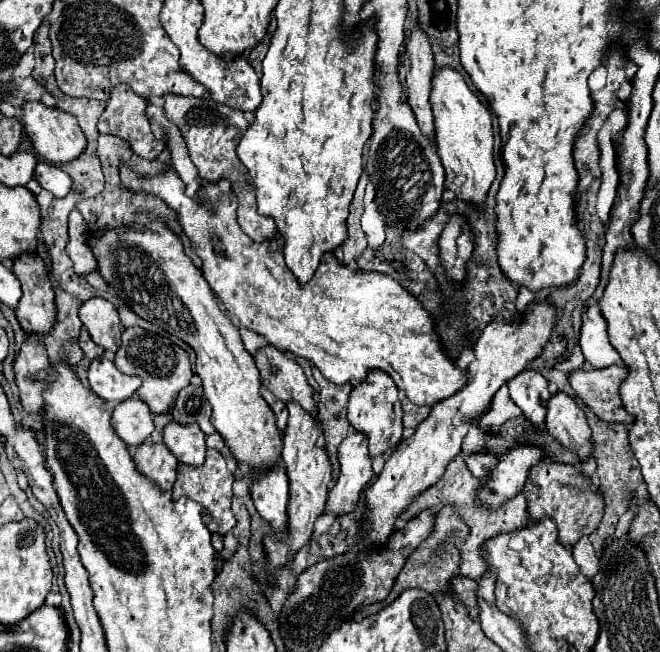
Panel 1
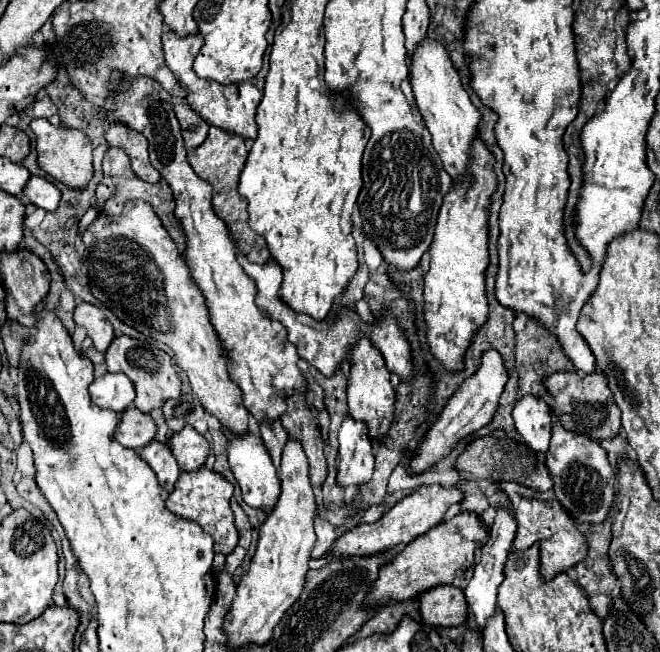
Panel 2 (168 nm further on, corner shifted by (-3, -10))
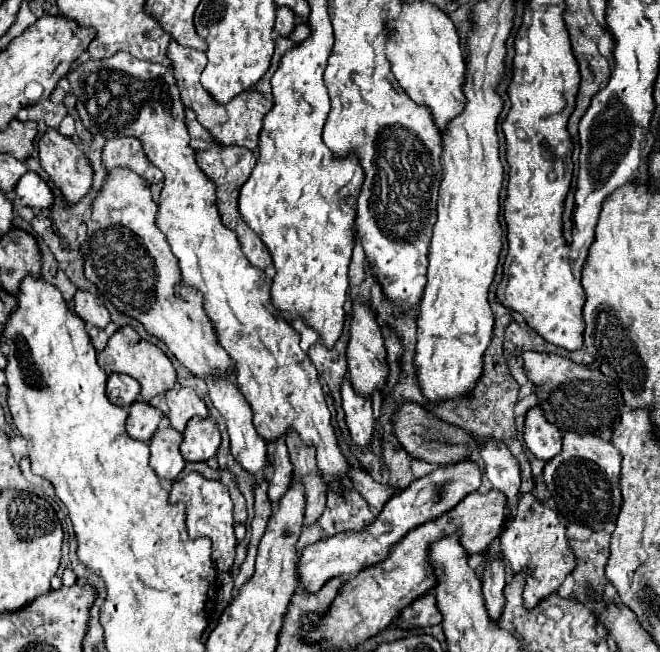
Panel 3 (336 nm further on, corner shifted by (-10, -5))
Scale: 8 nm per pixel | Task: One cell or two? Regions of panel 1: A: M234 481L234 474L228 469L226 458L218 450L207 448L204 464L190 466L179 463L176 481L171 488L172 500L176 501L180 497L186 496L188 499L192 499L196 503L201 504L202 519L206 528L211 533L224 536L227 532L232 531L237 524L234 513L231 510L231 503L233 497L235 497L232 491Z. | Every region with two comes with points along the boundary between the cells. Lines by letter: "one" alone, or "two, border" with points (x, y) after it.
A: one

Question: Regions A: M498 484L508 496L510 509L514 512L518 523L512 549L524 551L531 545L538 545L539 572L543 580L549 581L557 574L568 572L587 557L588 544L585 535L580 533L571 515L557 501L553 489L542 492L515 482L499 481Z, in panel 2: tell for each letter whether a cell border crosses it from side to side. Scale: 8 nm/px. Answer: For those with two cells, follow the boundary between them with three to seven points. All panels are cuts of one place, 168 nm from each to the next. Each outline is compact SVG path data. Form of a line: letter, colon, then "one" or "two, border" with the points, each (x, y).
A: one

